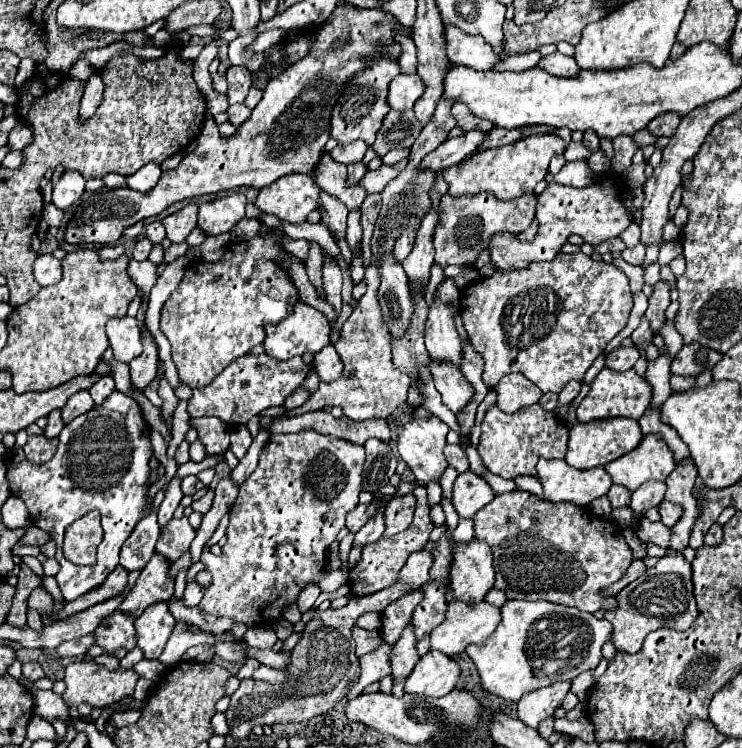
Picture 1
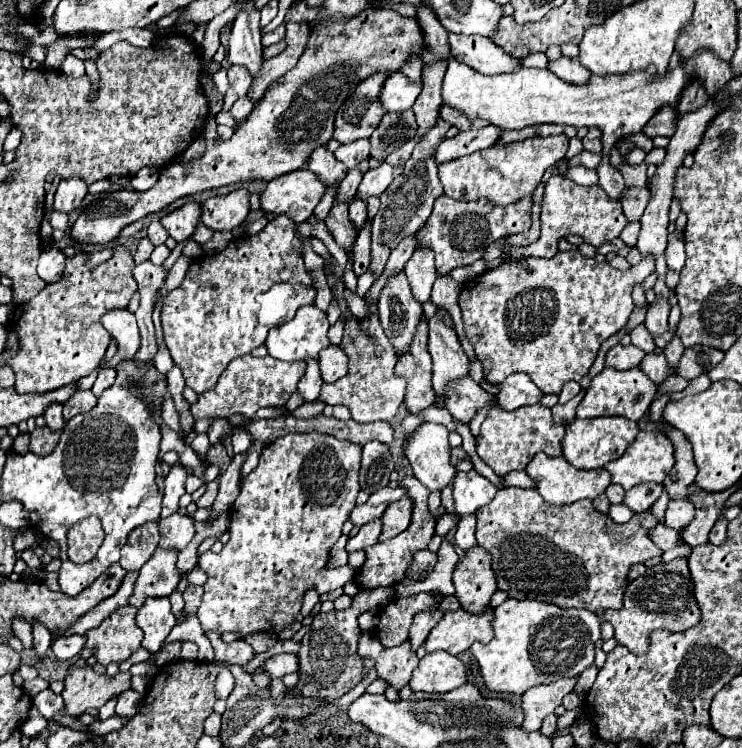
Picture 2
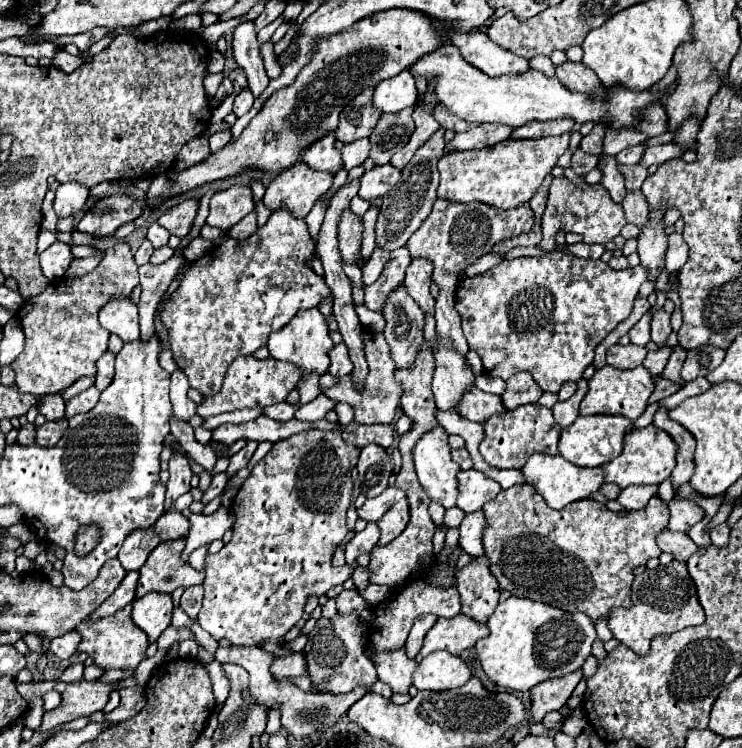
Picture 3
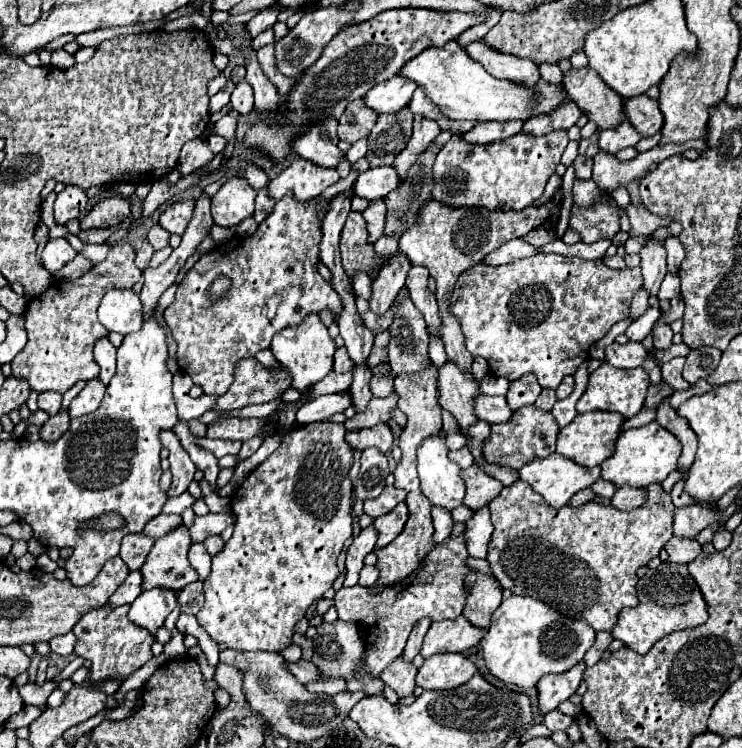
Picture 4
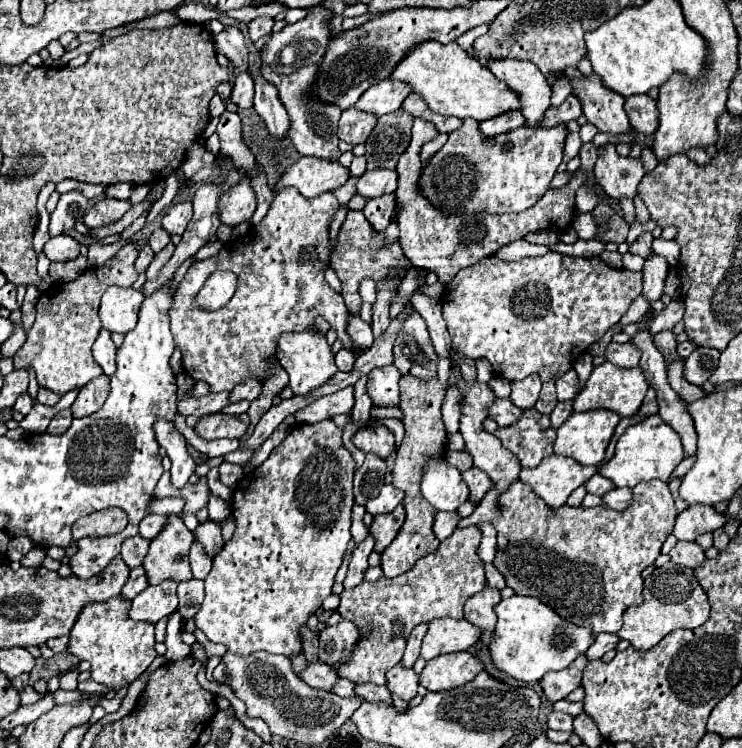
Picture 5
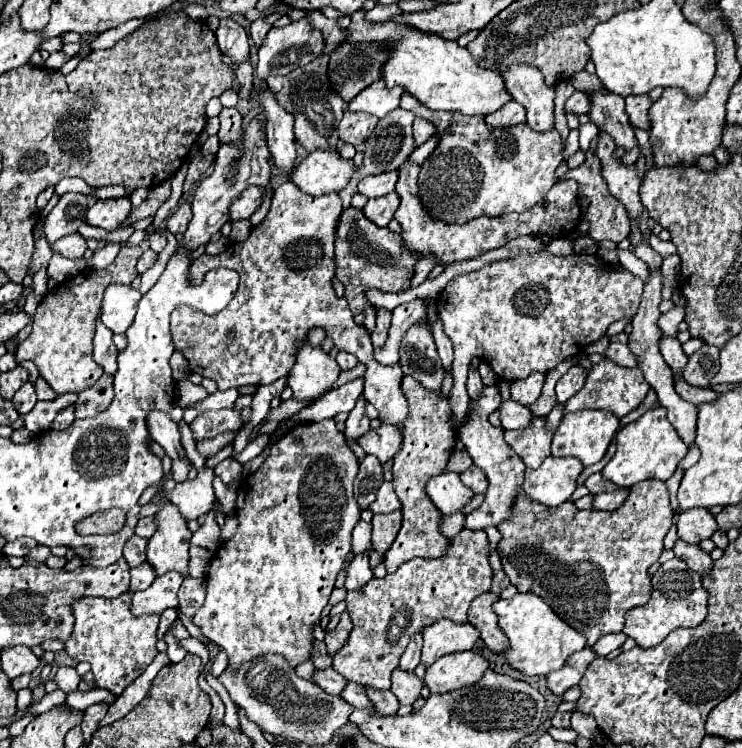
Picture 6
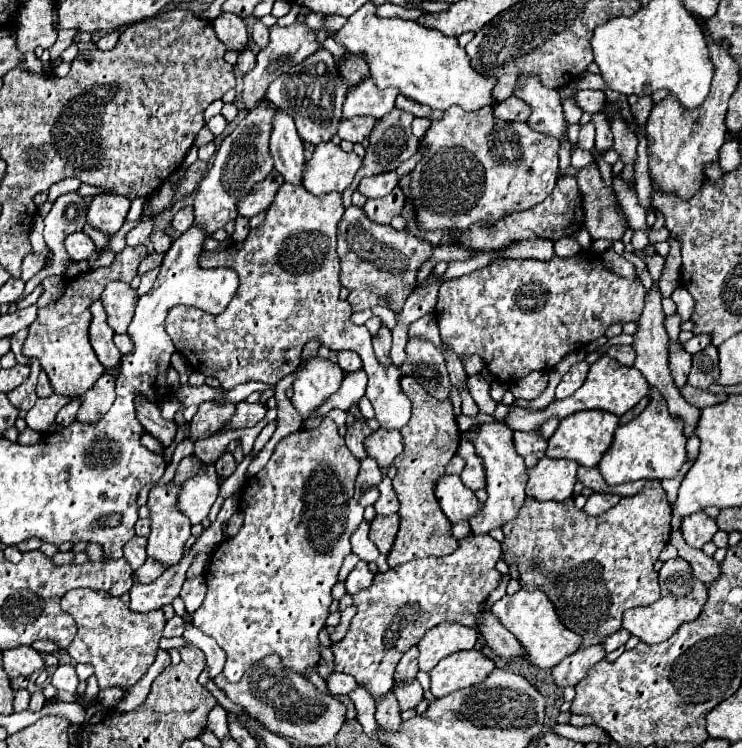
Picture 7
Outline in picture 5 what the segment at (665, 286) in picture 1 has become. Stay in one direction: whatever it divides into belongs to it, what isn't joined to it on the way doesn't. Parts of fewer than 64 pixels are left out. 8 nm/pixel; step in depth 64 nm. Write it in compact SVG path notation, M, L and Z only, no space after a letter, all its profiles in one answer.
M670 330L658 332L658 334L654 336L654 344L656 344L656 348L664 354L666 362L672 362L672 360L680 358L680 356L676 354L676 338L674 338L674 334L672 334Z

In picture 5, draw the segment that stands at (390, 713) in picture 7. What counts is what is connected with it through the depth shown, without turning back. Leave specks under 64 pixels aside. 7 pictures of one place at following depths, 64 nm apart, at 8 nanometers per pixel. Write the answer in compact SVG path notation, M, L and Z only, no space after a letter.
M366 682L366 684L356 684L354 690L356 690L358 696L362 696L368 702L386 702L386 704L392 704L390 690L386 686L376 686L372 682Z

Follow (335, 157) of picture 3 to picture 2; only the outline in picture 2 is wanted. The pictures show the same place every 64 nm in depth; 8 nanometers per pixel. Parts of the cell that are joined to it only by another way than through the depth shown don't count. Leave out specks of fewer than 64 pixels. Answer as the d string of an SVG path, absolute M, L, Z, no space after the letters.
M320 146L320 148L316 148L316 152L312 152L306 168L312 170L326 188L340 186L340 182L346 176L346 170L348 170L346 164L338 162L326 146Z

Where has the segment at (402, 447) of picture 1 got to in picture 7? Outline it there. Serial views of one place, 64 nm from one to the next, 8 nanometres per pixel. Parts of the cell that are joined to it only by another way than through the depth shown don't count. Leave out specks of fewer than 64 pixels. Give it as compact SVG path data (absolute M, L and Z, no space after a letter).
M444 474L442 478L438 478L438 482L434 486L434 494L436 494L436 500L438 500L442 512L446 514L446 518L450 522L468 520L468 518L476 516L476 512L482 508L482 504L478 504L478 498L474 496L474 492L470 488L466 488L462 484L460 476L456 476L456 474Z

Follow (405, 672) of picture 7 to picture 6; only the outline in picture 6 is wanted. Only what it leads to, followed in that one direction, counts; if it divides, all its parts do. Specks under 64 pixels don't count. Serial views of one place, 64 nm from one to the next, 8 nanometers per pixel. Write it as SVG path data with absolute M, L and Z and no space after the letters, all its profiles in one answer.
M422 630L416 632L412 638L410 638L410 644L406 646L402 658L400 658L400 668L402 670L408 670L408 672L414 672L416 664L420 662L420 648L422 648Z

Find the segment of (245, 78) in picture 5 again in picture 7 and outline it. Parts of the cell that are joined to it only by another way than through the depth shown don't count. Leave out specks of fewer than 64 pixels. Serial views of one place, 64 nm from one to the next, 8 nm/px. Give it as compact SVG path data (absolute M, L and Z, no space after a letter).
M248 48L248 50L244 50L244 52L238 56L236 68L238 68L242 74L246 74L246 72L250 72L250 70L254 68L254 62L256 62L256 54Z

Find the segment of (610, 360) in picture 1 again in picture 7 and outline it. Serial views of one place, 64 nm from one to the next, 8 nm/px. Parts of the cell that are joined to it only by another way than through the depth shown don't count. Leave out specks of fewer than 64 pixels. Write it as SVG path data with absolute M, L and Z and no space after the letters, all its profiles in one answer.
M614 344L614 346L610 346L610 348L606 350L606 354L608 354L610 358L614 358L616 362L624 364L624 366L632 366L632 364L634 364L634 358L636 358L636 354L632 352L632 348L630 348L630 346L624 346L624 344Z

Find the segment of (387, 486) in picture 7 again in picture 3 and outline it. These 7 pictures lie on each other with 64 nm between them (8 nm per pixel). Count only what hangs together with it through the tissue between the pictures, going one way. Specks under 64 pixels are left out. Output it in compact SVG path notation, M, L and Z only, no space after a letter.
M386 488L382 494L378 494L376 498L368 498L366 502L364 502L364 506L362 508L356 508L356 514L358 514L358 518L362 518L362 520L366 520L366 522L378 522L384 514L386 514L386 510L394 504L394 502L398 502L398 500L402 500L406 496L406 492L404 490L400 490L400 488Z

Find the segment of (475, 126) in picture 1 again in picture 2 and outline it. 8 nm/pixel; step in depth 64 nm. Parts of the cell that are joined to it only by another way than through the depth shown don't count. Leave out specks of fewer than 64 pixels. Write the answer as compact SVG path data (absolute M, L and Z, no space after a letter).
M442 106L440 108L440 116L444 118L444 120L448 120L448 122L452 122L454 126L458 126L460 130L466 130L466 128L470 128L470 126L478 126L476 122L472 122L472 120L468 120L460 110L456 110L456 108L450 108L450 106Z

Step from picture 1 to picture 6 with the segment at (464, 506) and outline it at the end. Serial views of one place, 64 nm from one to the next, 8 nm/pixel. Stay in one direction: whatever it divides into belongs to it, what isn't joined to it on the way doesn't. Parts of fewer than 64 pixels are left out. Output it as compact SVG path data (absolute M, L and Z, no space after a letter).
M470 466L466 472L460 474L460 478L462 478L462 482L464 482L468 488L474 490L474 494L484 494L486 488L488 488L486 474L484 474L480 468L476 468L476 466Z

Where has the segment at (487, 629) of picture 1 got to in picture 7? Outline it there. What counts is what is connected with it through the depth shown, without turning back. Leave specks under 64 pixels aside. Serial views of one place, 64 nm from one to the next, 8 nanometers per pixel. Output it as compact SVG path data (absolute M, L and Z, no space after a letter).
M442 622L428 630L418 642L420 648L420 670L430 672L438 660L460 650L472 650L478 640L474 628L466 628L454 622Z

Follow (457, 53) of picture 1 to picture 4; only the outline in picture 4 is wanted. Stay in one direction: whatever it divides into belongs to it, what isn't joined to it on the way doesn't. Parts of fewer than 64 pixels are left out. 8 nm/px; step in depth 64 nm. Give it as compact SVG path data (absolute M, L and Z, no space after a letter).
M476 40L464 46L464 52L468 52L472 60L482 64L484 70L494 78L512 80L518 84L536 84L536 80L540 80L538 66L532 60L518 58L512 54L502 54L492 46L488 46L484 40Z

